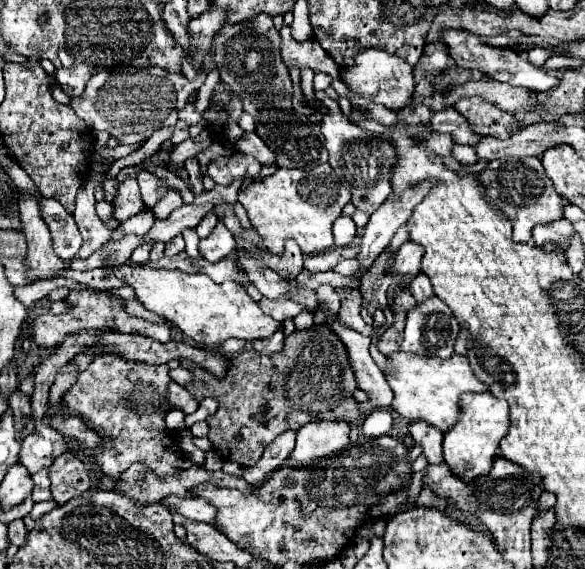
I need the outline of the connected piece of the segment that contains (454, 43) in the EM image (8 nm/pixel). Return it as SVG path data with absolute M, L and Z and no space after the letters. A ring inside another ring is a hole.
M444 29L440 35L440 41L448 47L450 57L456 61L456 65L464 67L464 69L478 69L482 73L486 73L488 77L496 79L496 81L506 81L510 85L520 85L526 87L530 91L548 91L554 85L558 85L560 81L552 75L546 75L544 69L532 65L524 55L512 51L512 49L500 49L500 47L492 47L488 45L482 37L470 33L470 31L462 31L462 29Z

